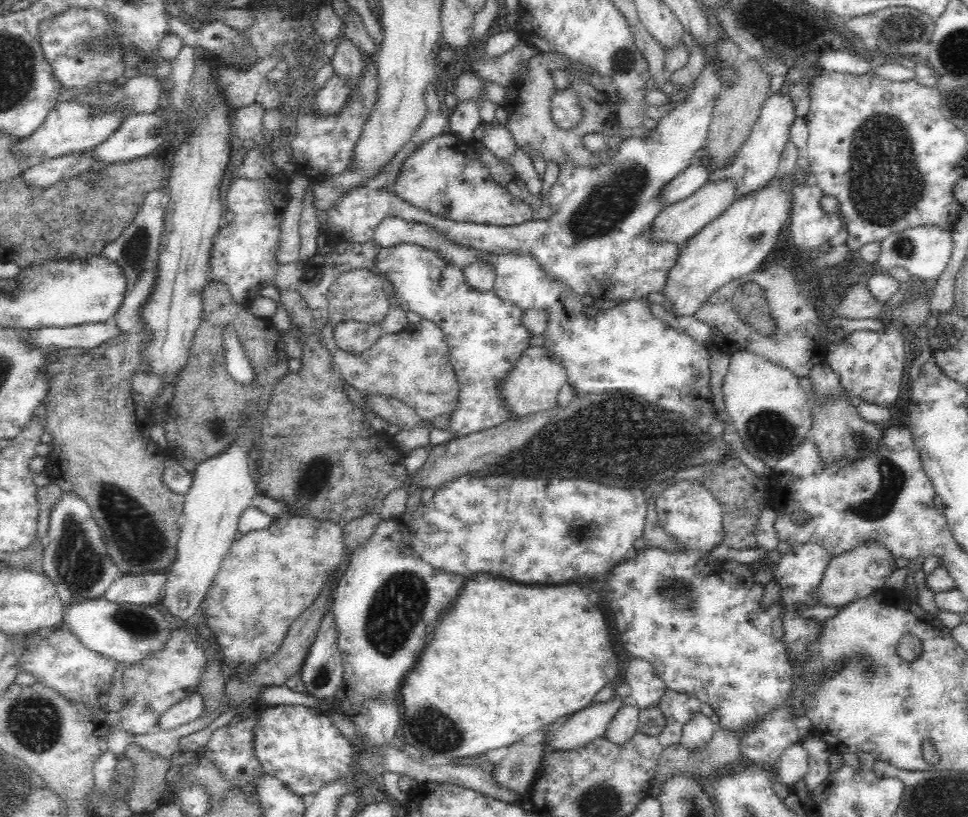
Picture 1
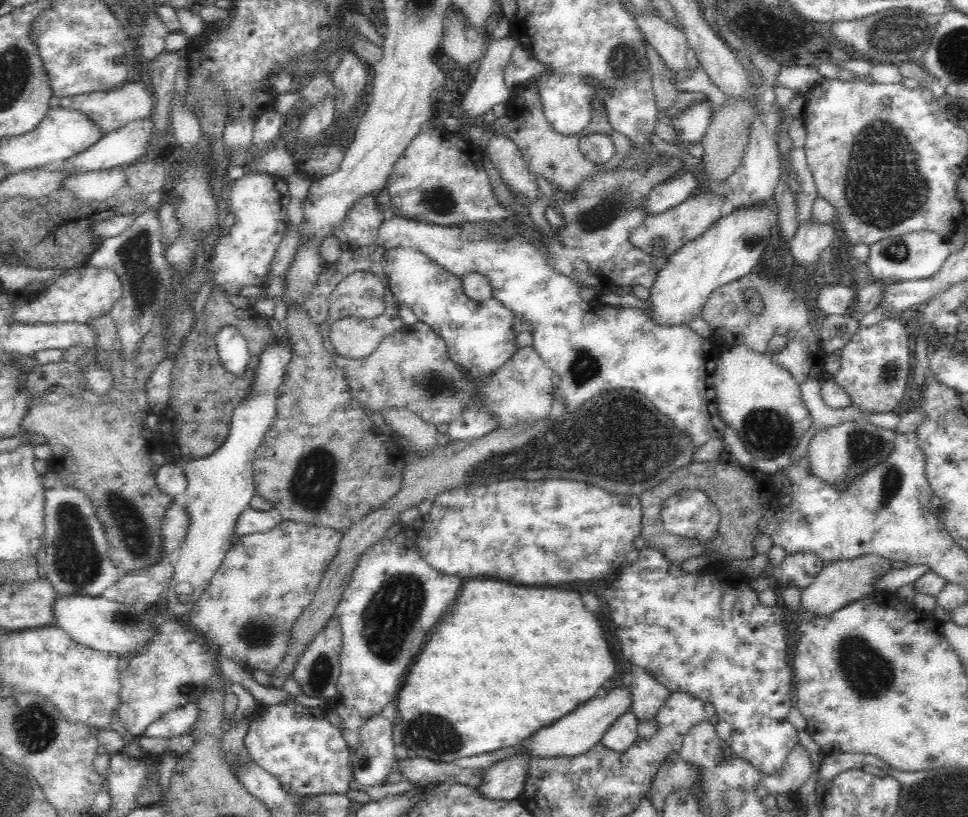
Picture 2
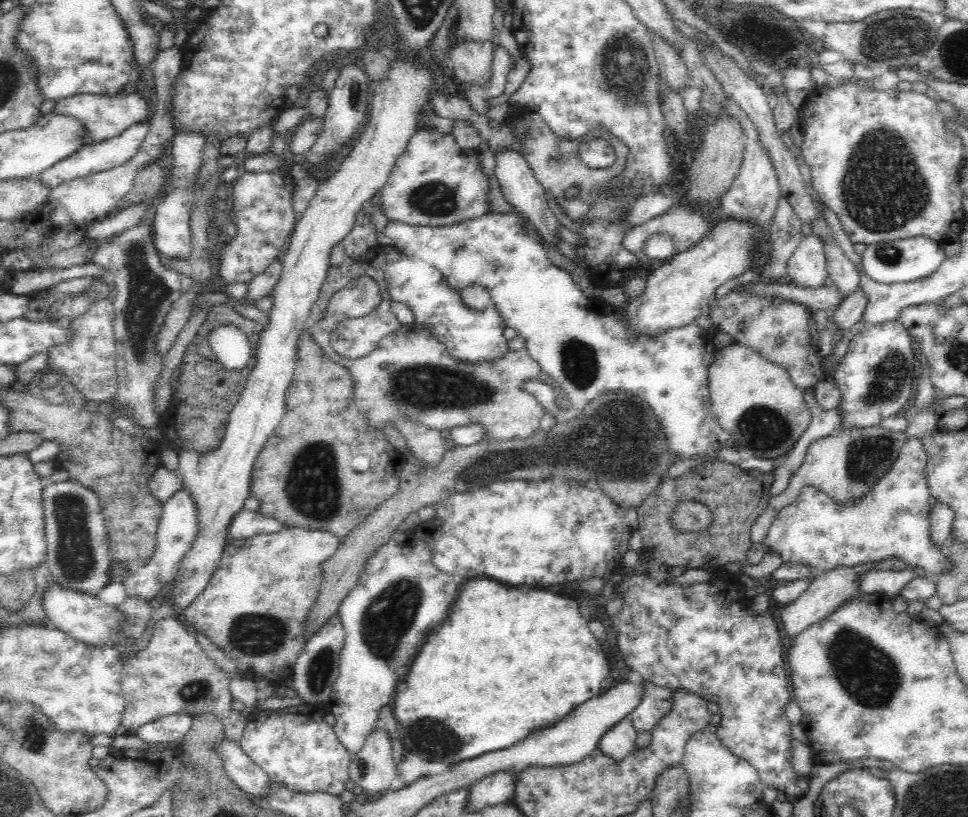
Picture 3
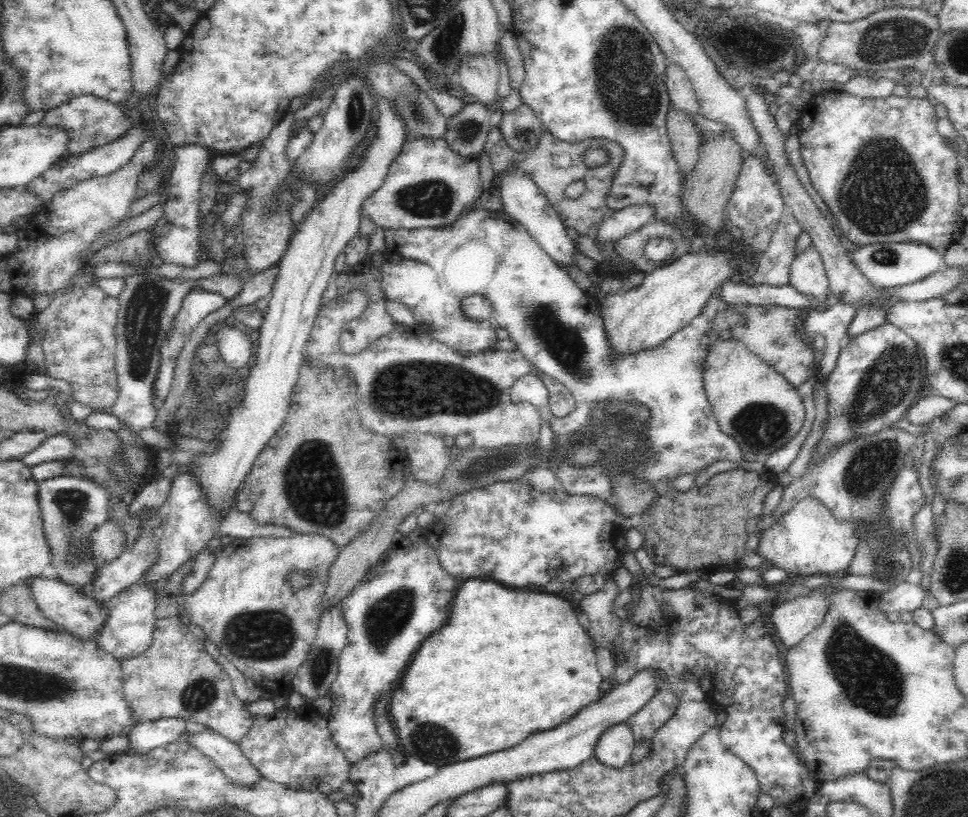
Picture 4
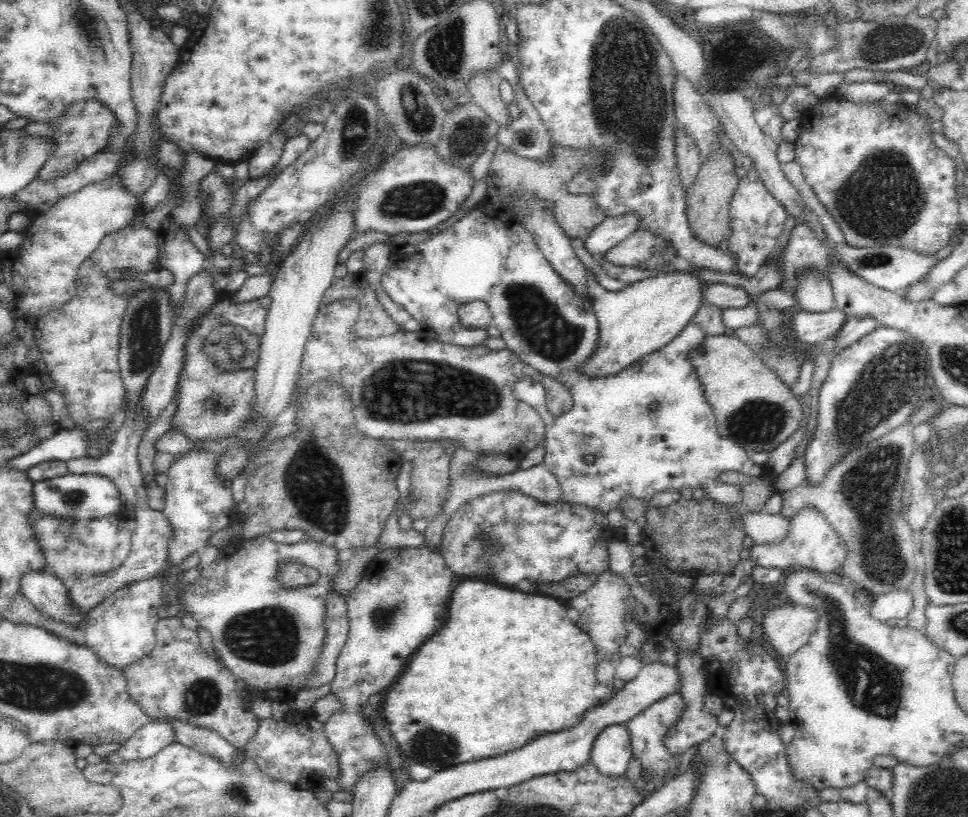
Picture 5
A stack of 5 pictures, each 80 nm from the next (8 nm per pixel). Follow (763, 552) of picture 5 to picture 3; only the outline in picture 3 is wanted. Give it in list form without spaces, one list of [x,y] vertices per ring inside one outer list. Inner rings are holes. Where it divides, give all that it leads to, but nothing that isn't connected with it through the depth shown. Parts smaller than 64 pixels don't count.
[[[912,437],[900,449],[900,454],[892,466],[872,485],[872,492],[866,494],[860,502],[848,503],[845,507],[831,500],[824,492],[814,487],[804,488],[794,504],[783,508],[772,521],[764,536],[764,552],[777,553],[782,563],[788,565],[806,565],[817,570],[818,574],[838,567],[852,567],[862,562],[880,560],[888,556],[897,556],[910,564],[922,566],[933,577],[948,568],[945,545],[936,549],[930,541],[930,521],[926,514],[931,512],[929,486],[924,479],[924,466],[927,466],[927,452],[922,441]]]

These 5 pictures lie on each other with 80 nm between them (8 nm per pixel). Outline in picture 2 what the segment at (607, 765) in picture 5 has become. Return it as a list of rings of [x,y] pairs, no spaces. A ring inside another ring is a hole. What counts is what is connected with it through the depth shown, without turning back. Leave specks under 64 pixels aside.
[[[628,710],[626,714],[620,716],[619,720],[616,720],[615,724],[612,724],[612,727],[601,738],[600,743],[613,752],[619,754],[626,752],[637,741],[638,724],[635,715]]]

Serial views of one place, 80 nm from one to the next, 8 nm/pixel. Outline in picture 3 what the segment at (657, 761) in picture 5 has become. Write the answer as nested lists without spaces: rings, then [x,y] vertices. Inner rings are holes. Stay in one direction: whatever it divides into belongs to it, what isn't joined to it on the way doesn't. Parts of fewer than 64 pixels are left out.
[[[643,681],[646,686],[644,700],[638,704],[638,707],[629,715],[631,724],[637,733],[651,733],[654,726],[659,724],[664,716],[672,710],[674,706],[673,692],[669,689],[663,689],[651,683]]]

